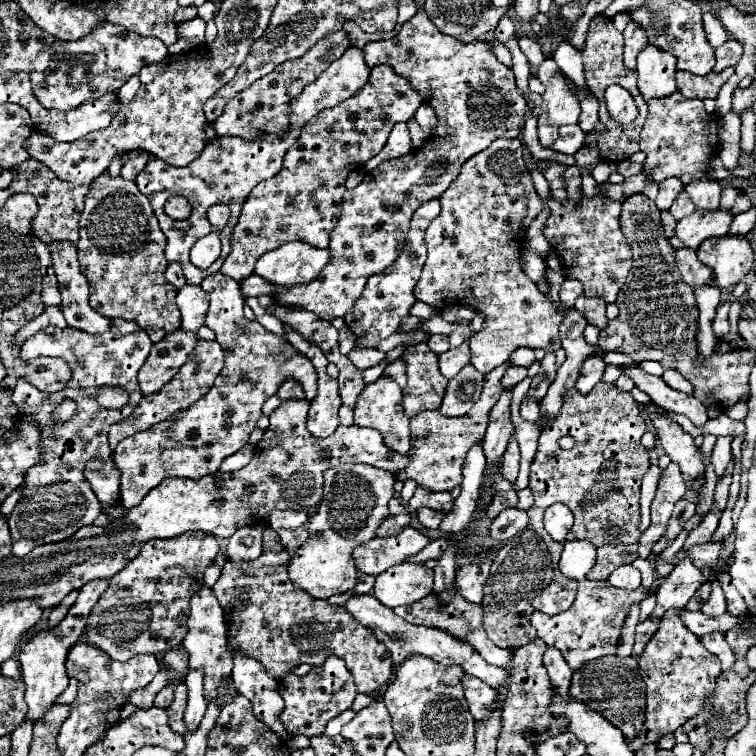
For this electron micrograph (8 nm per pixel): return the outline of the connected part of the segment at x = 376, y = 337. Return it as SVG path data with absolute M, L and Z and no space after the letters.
M431 199L431 201L423 203L423 205L413 213L411 229L409 229L409 233L407 233L407 241L405 241L405 245L403 245L403 249L401 249L397 261L395 261L389 269L385 269L385 271L381 271L381 273L377 273L377 275L373 275L373 277L369 277L369 281L367 281L367 285L365 285L365 291L363 291L361 297L357 299L357 305L353 305L353 309L345 315L347 327L355 333L355 349L367 349L367 347L377 349L377 345L379 345L383 339L387 339L389 335L393 335L393 333L401 327L401 321L403 321L405 317L409 317L409 311L411 311L413 303L417 301L415 295L413 295L413 287L415 287L415 283L417 283L417 279L419 279L419 275L421 275L421 269L423 269L423 265L425 265L425 257L427 257L427 249L425 249L425 239L423 239L423 235L425 235L427 225L429 225L437 215L439 215L439 199Z

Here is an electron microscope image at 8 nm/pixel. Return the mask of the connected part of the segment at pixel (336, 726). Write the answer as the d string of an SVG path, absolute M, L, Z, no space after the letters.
M347 709L347 711L343 711L341 715L333 717L333 719L331 719L331 721L325 725L325 731L323 731L321 735L327 735L327 737L329 737L329 735L331 735L331 737L339 735L339 733L341 733L341 727L343 727L343 725L345 725L345 723L347 723L347 721L353 717L353 715L355 715L355 713L353 713L351 709Z

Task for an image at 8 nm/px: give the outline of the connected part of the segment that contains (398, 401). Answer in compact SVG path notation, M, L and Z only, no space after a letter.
M377 379L375 383L371 383L363 389L363 393L359 395L357 405L355 405L355 423L359 427L377 429L383 435L385 445L397 453L405 455L411 447L409 417L403 411L403 393L401 393L401 387L393 379Z

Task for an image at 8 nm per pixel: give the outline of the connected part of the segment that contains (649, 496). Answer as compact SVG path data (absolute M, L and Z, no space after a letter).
M657 447L649 449L649 459L651 459L651 469L643 477L641 485L641 523L639 523L641 531L645 531L651 523L649 505L652 503L653 495L655 495L657 489L657 481L659 481L659 453L657 453Z

